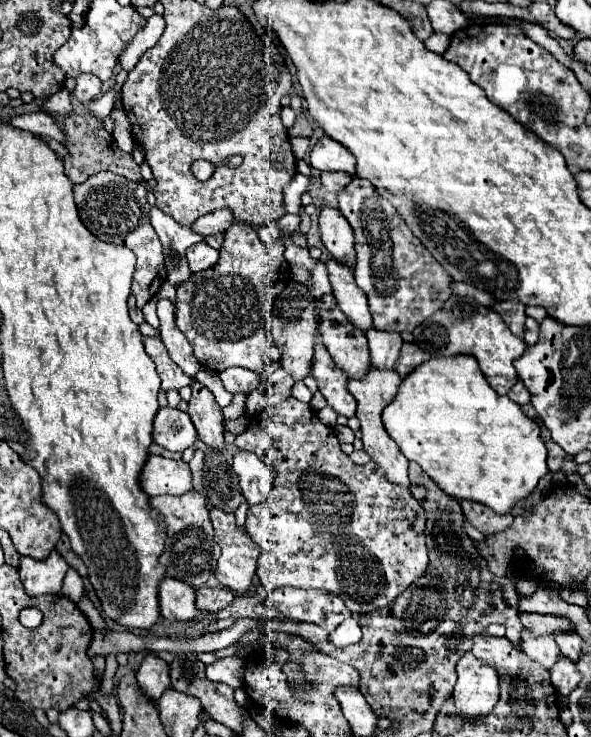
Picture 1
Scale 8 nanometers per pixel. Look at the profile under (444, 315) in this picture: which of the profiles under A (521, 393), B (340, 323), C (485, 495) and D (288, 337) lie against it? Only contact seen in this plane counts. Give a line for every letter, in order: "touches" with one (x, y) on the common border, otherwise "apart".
A: touches (511, 387)
B: apart
C: touches (479, 368)
D: apart

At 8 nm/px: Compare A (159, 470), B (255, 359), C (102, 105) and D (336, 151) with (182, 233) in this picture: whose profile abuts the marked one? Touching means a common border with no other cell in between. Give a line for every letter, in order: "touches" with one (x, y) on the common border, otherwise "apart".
A: apart
B: touches (185, 280)
C: apart
D: apart

